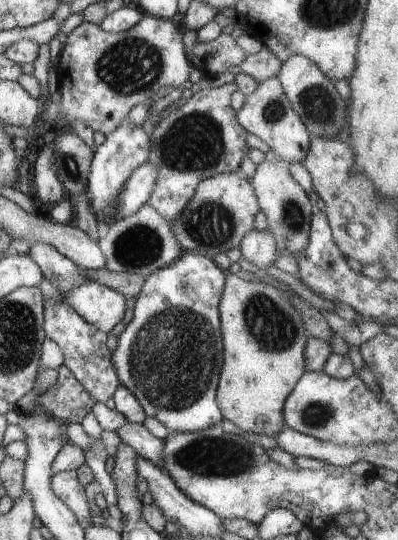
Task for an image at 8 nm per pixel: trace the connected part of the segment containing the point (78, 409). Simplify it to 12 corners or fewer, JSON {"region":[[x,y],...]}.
{"region":[[62,364],[29,412],[61,423],[91,416],[96,399]]}

